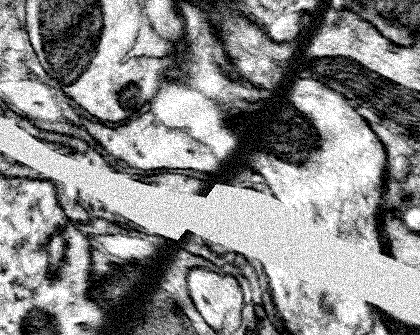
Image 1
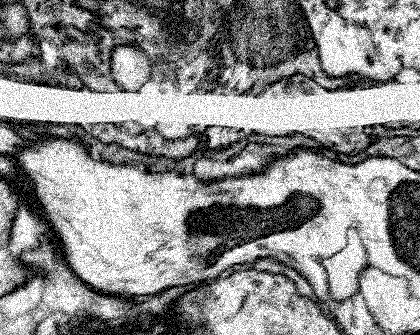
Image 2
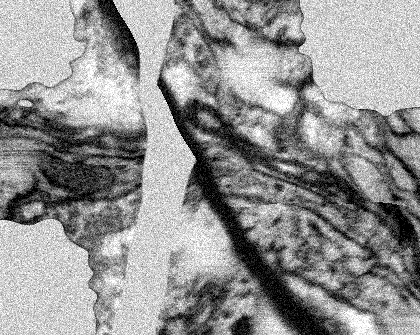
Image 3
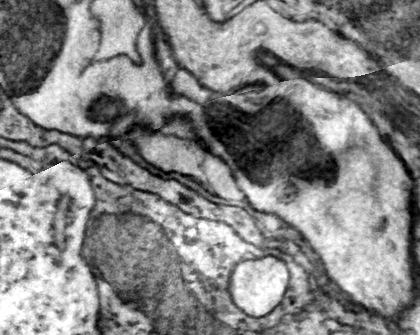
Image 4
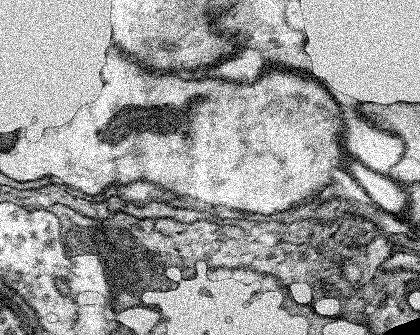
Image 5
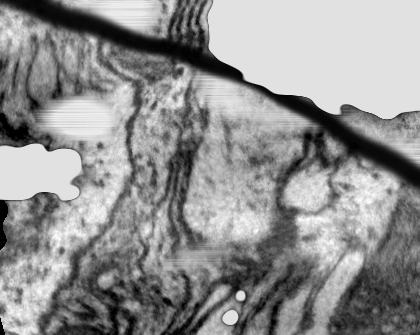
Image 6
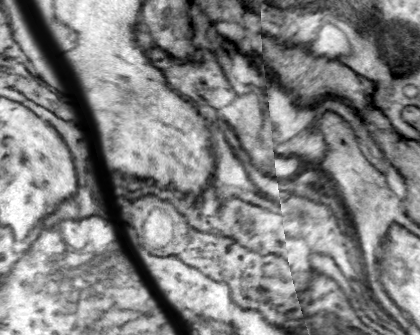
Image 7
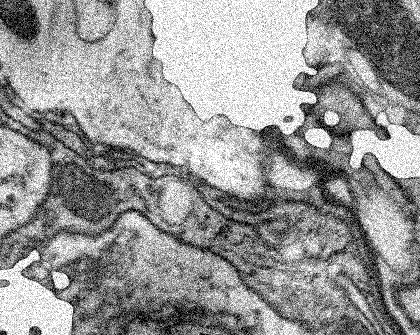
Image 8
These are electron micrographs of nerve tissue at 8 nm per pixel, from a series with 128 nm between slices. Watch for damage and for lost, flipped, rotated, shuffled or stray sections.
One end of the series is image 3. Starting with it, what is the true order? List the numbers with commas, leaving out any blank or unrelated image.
3, 7, 8, 6, 5, 2, 4, 1

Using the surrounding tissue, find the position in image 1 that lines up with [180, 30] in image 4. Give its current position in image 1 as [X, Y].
[226, 25]

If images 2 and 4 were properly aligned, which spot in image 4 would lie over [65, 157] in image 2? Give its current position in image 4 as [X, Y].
[349, 254]

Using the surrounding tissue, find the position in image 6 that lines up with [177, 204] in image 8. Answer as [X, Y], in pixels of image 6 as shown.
[169, 122]

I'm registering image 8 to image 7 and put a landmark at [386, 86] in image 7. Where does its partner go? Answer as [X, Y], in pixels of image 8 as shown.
[400, 100]

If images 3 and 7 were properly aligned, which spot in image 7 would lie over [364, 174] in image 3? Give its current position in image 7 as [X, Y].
[351, 172]

